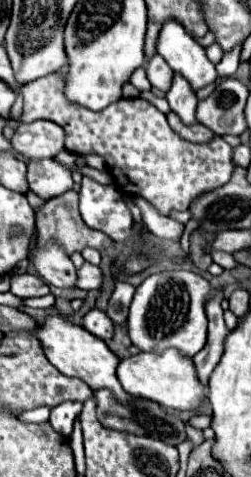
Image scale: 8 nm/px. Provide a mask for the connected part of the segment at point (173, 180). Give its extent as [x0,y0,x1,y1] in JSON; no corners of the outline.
[19,73,235,215]

